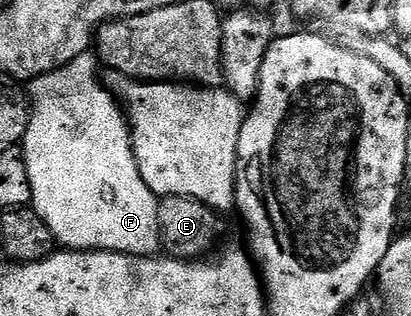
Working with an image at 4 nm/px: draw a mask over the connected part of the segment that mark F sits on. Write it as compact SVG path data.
M89 52L78 56L70 64L66 64L61 70L55 70L44 74L41 78L31 79L26 94L30 99L30 113L28 116L28 131L24 134L22 149L24 163L30 172L30 184L32 185L31 209L36 211L42 221L50 228L50 232L56 238L61 247L69 250L112 250L116 254L134 254L138 258L146 258L155 255L161 249L160 229L158 228L158 194L148 187L149 179L140 171L138 155L132 151L132 131L128 119L117 99L102 85L101 79L96 78L96 66L98 58L95 53Z

